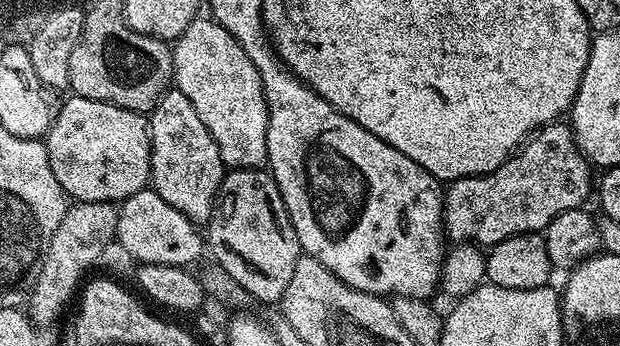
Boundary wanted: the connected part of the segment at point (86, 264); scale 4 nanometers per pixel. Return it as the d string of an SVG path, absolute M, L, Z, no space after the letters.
M79 201L66 208L59 227L55 227L55 235L51 235L51 243L47 243L41 257L37 280L27 294L27 312L34 325L44 327L59 320L65 304L74 300L86 276L84 273L104 255L109 244L114 244L117 210L118 206L111 201Z

